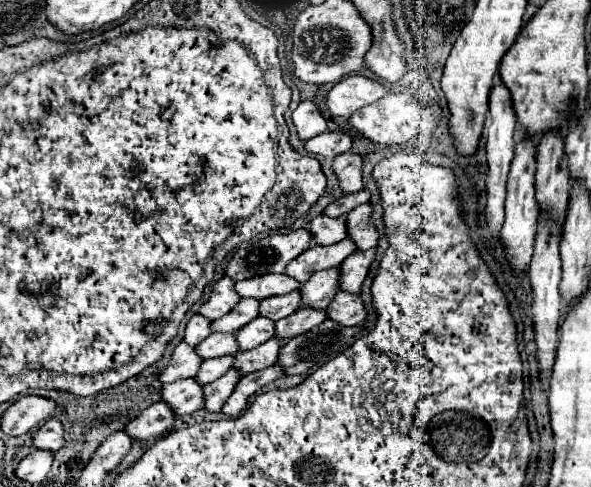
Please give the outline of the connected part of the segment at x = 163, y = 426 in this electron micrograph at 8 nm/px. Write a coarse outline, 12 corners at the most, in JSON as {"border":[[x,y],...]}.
{"border":[[164,401],[146,407],[124,431],[152,439],[172,431],[176,413]]}

